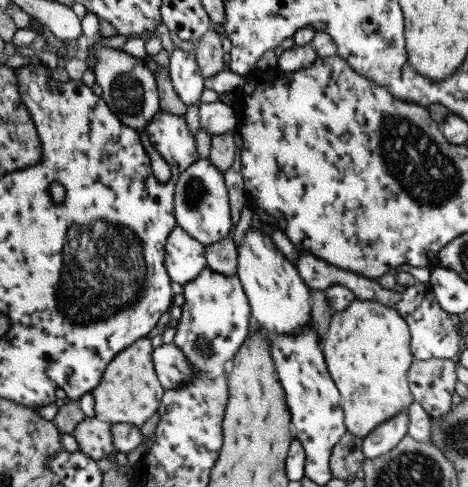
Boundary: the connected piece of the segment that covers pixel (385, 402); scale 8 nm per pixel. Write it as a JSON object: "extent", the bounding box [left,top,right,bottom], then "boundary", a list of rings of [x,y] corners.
{"extent":[321,300,416,439],"boundary":[[[354,300],[344,312],[332,312],[329,334],[321,346],[328,373],[341,394],[347,433],[364,439],[415,401],[408,384],[411,365],[416,361],[410,344],[407,323],[388,306]]]}

